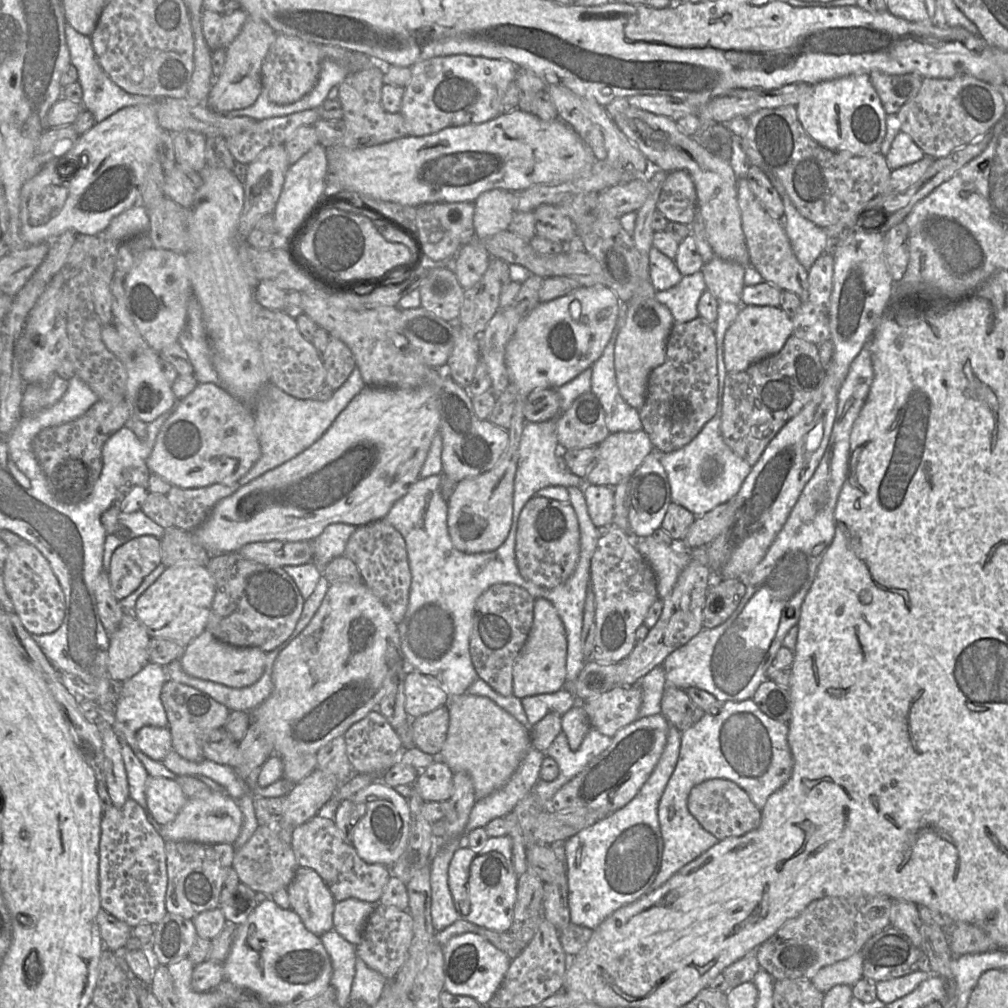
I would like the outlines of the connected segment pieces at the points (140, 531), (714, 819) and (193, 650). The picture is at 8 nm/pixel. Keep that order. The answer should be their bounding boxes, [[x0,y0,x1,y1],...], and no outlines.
[[103,510,164,573],[687,778,761,841],[179,630,266,688]]

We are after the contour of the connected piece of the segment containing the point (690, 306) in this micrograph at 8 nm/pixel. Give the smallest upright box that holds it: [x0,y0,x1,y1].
[655,271,705,324]

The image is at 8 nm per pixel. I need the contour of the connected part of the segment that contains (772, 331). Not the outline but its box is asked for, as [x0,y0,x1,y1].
[724,305,793,373]

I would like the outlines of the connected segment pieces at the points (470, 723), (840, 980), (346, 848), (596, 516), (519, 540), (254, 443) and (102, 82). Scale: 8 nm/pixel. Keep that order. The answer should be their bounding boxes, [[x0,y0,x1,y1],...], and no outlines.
[[439,692,532,799],[811,952,863,993],[291,809,392,904],[583,483,614,528],[515,496,579,587],[147,383,260,488],[65,22,159,123]]

